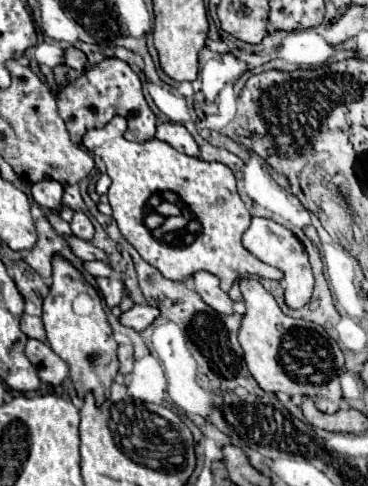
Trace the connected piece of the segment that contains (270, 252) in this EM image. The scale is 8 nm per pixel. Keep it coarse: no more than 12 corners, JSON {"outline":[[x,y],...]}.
{"outline":[[252,217],[242,243],[284,273],[288,307],[310,301],[308,253],[290,229]]}

